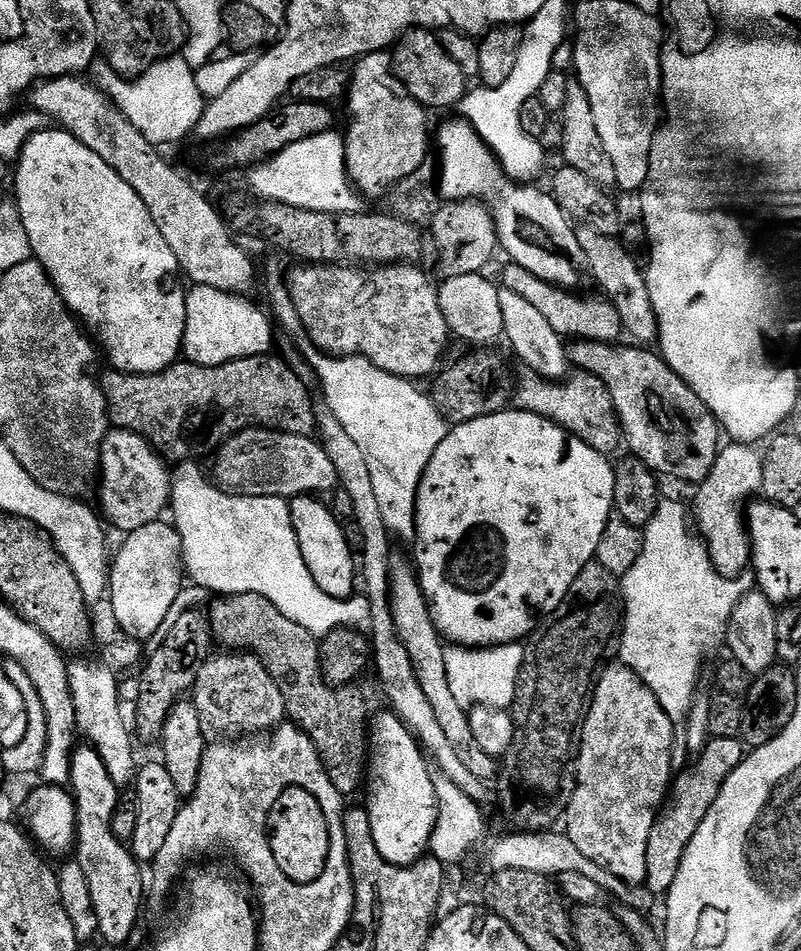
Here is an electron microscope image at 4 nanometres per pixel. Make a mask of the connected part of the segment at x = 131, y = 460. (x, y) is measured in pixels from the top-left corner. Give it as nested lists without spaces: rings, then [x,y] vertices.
[[[113,427],[106,434],[100,447],[98,480],[104,483],[99,511],[103,519],[109,525],[112,523],[120,534],[138,530],[161,519],[165,515],[164,507],[170,504],[174,496],[174,476],[164,457],[149,440],[124,428]]]

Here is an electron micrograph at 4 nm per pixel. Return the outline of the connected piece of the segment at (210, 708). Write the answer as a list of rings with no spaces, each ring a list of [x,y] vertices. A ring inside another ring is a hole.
[[[224,650],[221,653],[221,656],[209,655],[208,660],[198,670],[198,678],[190,693],[191,702],[198,710],[205,737],[240,738],[245,734],[268,734],[285,723],[288,714],[286,698],[282,698],[278,682],[274,682],[270,670],[266,670],[264,663],[251,652]]]

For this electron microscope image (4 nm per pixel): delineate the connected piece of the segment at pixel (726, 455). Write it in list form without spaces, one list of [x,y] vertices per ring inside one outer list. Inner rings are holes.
[[[732,442],[729,445],[729,448],[728,445],[721,447],[714,462],[714,470],[710,470],[708,477],[695,489],[694,524],[700,539],[708,547],[716,569],[723,576],[740,578],[744,571],[749,571],[752,563],[746,505],[755,497],[752,495],[755,492],[757,495],[762,489],[764,458],[761,449],[751,444]]]

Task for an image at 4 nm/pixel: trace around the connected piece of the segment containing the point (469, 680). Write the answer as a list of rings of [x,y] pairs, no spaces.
[[[497,644],[490,648],[445,647],[446,673],[455,701],[464,709],[481,708],[511,709],[520,681],[520,667],[524,665],[525,645]]]

